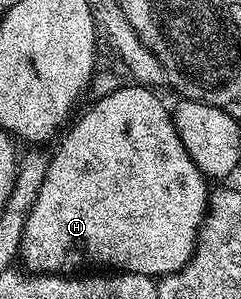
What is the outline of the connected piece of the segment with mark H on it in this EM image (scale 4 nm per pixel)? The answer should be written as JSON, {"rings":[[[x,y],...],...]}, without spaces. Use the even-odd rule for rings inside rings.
{"rings":[[[119,85],[117,90],[105,94],[103,98],[91,101],[91,106],[86,111],[84,111],[85,109],[81,111],[82,119],[78,123],[75,121],[61,135],[60,141],[57,143],[57,145],[59,144],[58,151],[54,155],[52,153],[49,155],[40,196],[36,196],[36,204],[30,209],[30,214],[26,217],[24,224],[20,262],[27,271],[70,276],[86,268],[81,268],[81,266],[86,266],[91,262],[94,265],[91,267],[94,268],[109,268],[111,271],[123,274],[143,274],[157,280],[163,274],[171,274],[184,268],[184,264],[188,264],[188,260],[194,255],[194,249],[198,243],[198,229],[202,227],[202,221],[206,218],[206,208],[211,196],[211,191],[206,190],[208,178],[202,174],[200,168],[192,160],[192,156],[185,150],[185,146],[177,134],[177,128],[174,126],[171,111],[168,108],[166,111],[165,104],[154,95],[157,93],[144,86],[129,85]]]}

